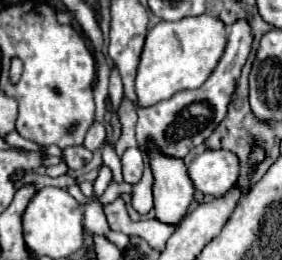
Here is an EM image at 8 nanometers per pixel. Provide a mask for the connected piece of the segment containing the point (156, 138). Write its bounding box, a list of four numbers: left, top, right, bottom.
[131,19,253,215]

